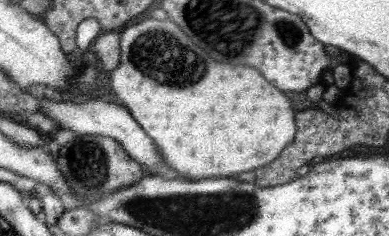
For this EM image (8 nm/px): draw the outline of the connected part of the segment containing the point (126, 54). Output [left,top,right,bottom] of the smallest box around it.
[110,18,296,181]

